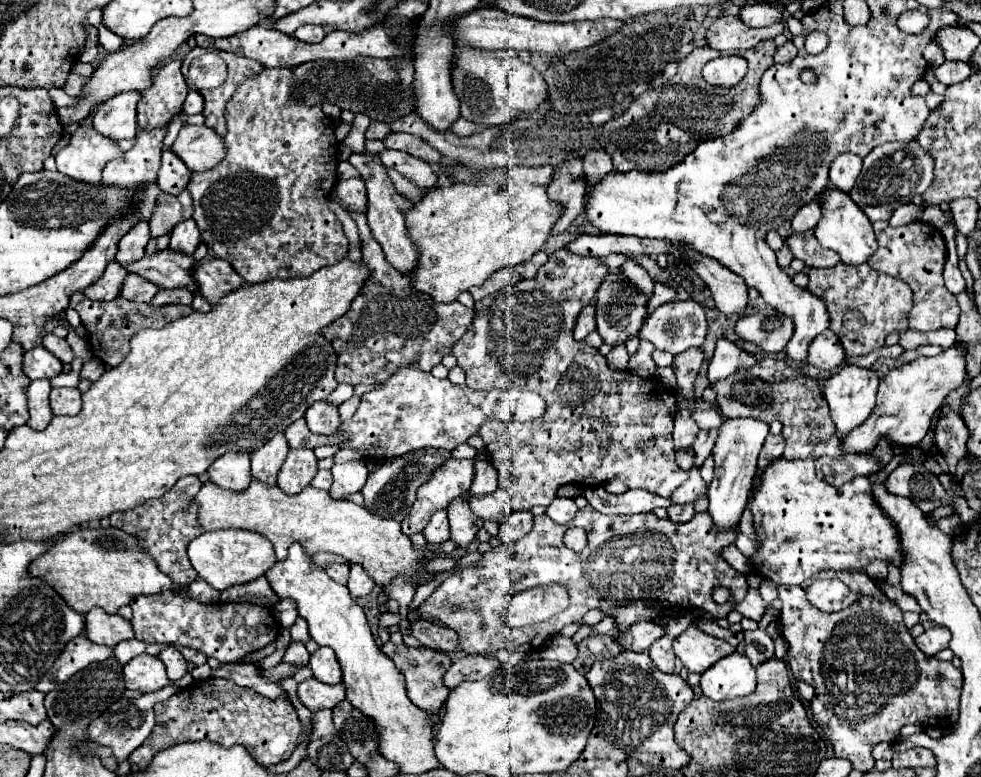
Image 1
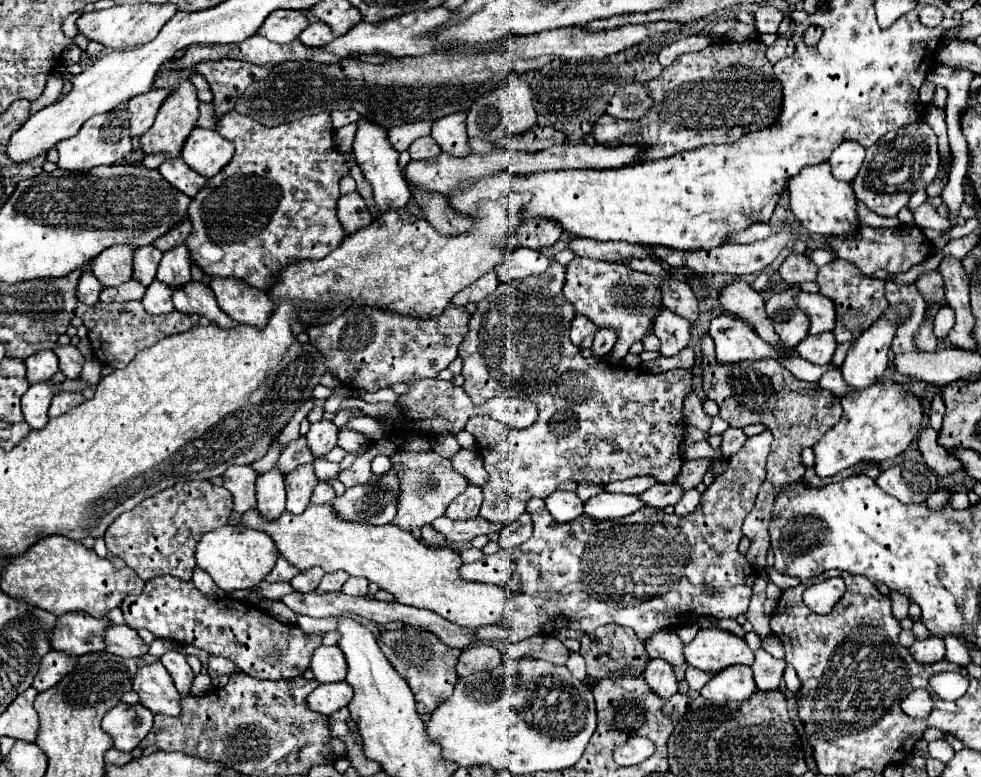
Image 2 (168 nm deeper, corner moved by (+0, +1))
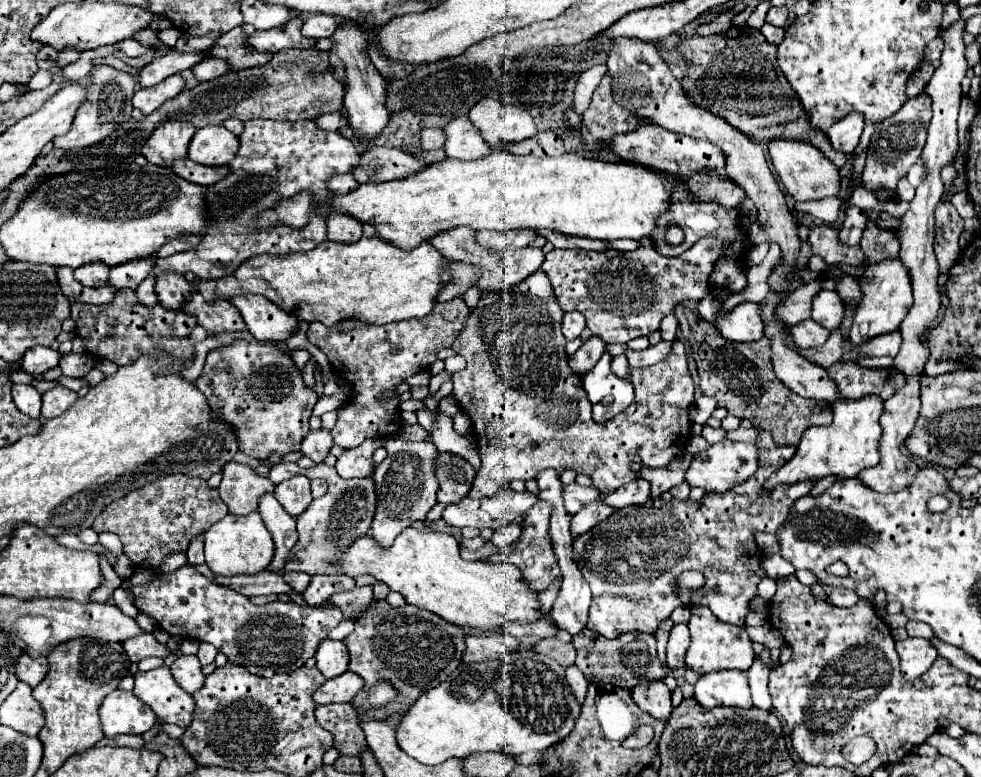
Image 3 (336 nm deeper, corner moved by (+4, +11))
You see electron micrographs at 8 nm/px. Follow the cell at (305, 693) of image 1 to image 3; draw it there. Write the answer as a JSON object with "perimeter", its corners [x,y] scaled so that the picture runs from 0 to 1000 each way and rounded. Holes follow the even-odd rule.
{"perimeter":[[[353,864],[340,874],[334,874],[322,892],[320,902],[324,907],[334,905],[357,905],[365,889],[371,884],[371,874],[359,864]]]}

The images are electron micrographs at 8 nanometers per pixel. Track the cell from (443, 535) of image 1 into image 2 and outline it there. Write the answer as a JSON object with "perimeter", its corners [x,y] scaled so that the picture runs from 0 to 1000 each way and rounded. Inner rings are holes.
{"perimeter":[[[451,663],[440,673],[440,681],[451,686],[457,696],[471,699],[471,696],[481,696],[485,689],[497,689],[497,686],[510,683],[512,678],[504,678],[504,673],[495,673],[495,668],[491,665],[477,668],[477,671],[463,671]]]}

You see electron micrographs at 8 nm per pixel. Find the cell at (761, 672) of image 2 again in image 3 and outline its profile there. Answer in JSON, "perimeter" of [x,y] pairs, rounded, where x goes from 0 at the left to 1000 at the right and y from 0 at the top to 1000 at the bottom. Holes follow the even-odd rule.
{"perimeter":[[[773,848],[769,851],[767,861],[760,864],[769,910],[773,910],[777,915],[787,915],[787,902],[785,902],[785,894],[783,894],[783,864],[785,861],[779,858]]]}

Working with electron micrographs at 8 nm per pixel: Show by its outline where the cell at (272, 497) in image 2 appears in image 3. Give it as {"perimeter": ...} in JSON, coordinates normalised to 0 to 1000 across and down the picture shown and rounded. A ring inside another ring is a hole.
{"perimeter":[[[271,634],[265,642],[265,653],[263,660],[267,663],[267,671],[271,676],[271,681],[275,683],[279,699],[281,699],[281,712],[277,725],[273,727],[273,732],[277,737],[285,737],[290,732],[290,725],[296,714],[296,707],[302,701],[304,686],[302,686],[302,668],[296,665],[287,650],[281,645],[279,634]]]}

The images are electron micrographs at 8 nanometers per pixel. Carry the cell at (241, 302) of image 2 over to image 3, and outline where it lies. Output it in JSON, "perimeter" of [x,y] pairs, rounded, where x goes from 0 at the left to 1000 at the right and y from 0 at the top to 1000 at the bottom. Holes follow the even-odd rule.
{"perimeter":[[[267,380],[236,382],[234,390],[243,395],[253,426],[263,439],[292,439],[304,423],[304,408],[287,400]]]}

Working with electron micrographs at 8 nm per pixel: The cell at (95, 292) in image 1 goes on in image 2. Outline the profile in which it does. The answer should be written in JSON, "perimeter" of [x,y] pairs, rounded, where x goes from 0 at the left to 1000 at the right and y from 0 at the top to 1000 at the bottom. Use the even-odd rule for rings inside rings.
{"perimeter":[[[88,349],[88,354],[84,354],[84,359],[80,364],[80,387],[84,387],[84,390],[100,390],[104,372],[106,369],[100,362],[100,356],[94,354],[92,349]]]}

